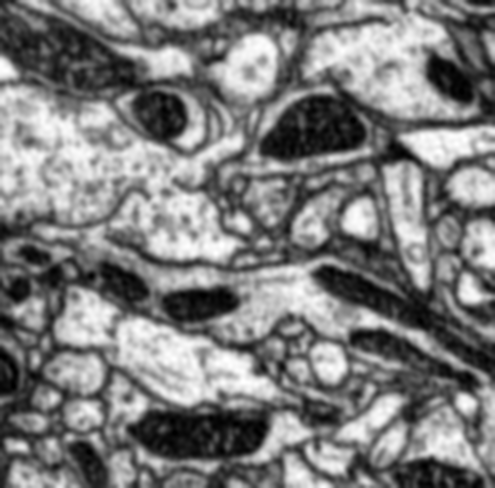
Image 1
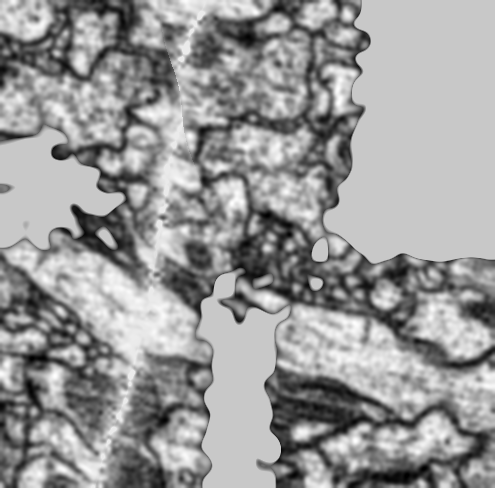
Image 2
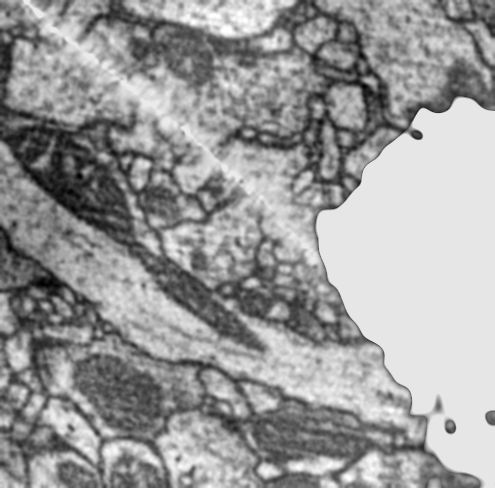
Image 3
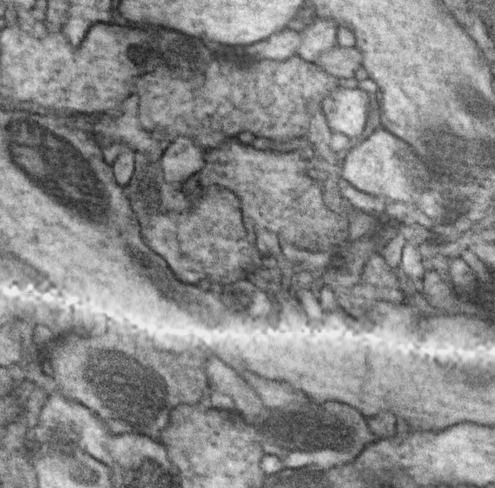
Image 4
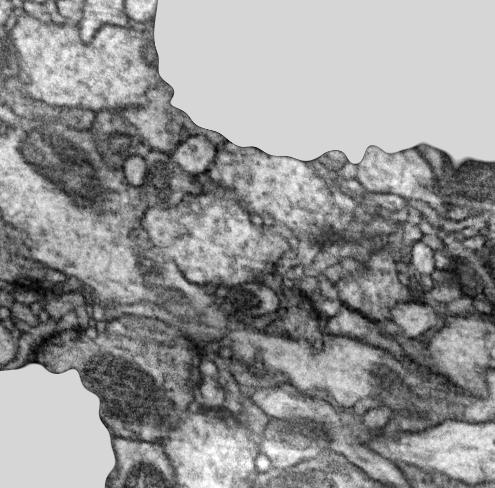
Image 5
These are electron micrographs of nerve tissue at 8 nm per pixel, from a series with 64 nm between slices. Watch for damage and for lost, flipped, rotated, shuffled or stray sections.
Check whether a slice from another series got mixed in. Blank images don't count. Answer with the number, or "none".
1

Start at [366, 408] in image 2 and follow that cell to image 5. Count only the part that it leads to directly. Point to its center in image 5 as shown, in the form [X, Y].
[375, 419]

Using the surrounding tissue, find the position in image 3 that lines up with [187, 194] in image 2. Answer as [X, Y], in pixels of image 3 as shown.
[187, 197]

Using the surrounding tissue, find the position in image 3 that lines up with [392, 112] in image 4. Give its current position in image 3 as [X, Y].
[395, 106]

